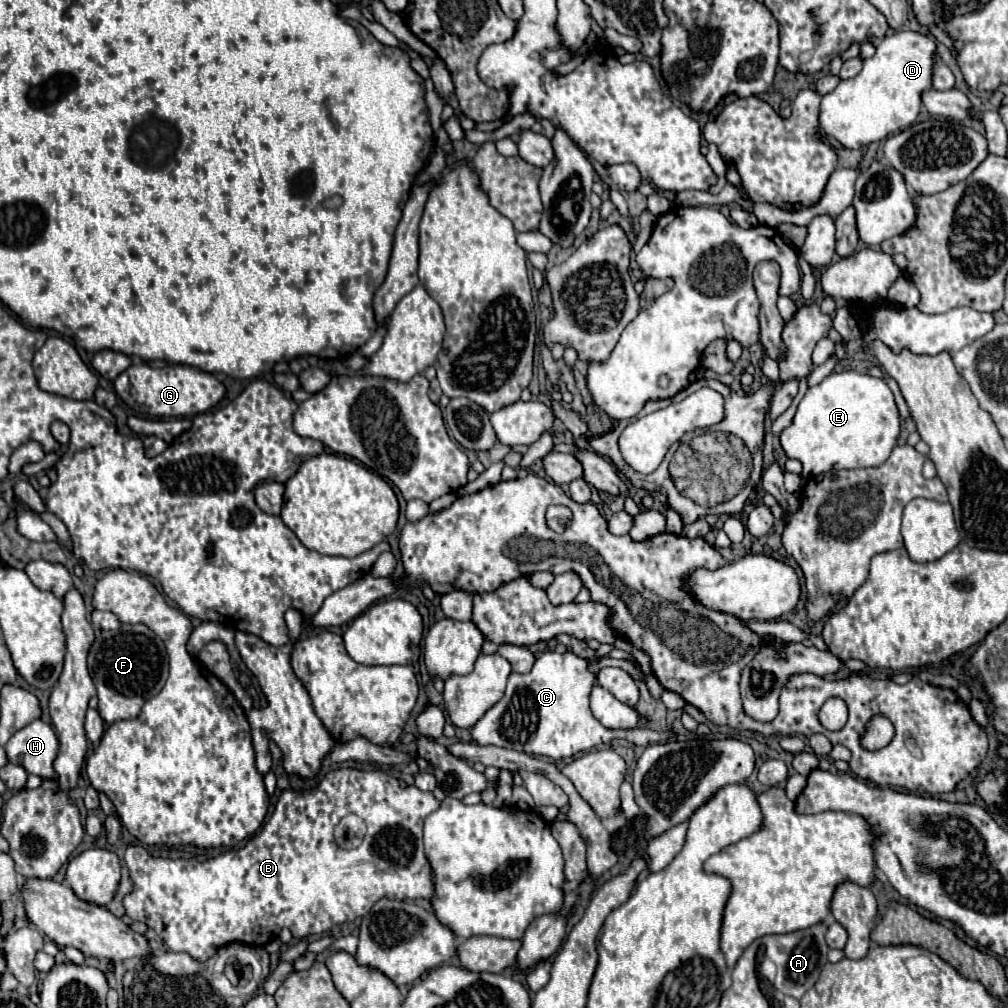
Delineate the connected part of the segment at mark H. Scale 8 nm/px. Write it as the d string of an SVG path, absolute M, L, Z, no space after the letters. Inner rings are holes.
M35 719L19 729L5 745L11 763L23 765L29 773L43 779L55 779L53 759L57 757L57 749L59 741L53 727L41 719Z

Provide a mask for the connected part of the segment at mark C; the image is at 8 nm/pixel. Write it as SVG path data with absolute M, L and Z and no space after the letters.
M565 651L543 653L533 669L525 675L511 673L507 691L499 703L495 703L483 719L471 729L473 739L479 745L497 745L505 749L523 751L529 755L543 755L551 759L565 759L575 753L587 751L595 745L609 743L613 739L627 739L635 745L651 745L667 741L671 732L657 733L653 729L607 729L603 727L589 709L589 693L595 685L595 673L589 671L589 661Z

